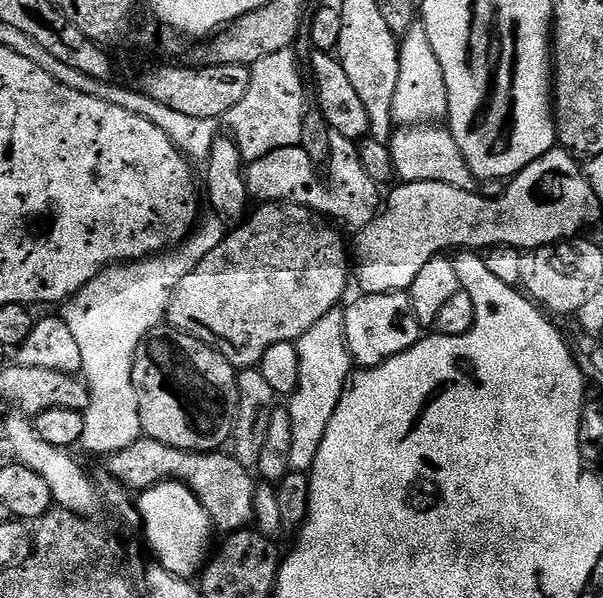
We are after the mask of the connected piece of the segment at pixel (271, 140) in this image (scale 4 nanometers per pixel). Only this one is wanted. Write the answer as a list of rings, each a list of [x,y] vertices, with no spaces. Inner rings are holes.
[[[292,47],[278,49],[278,53],[270,53],[262,57],[262,61],[252,64],[250,68],[252,76],[246,89],[246,97],[242,97],[242,101],[238,101],[238,105],[234,105],[234,109],[230,109],[223,117],[223,122],[228,123],[227,134],[238,145],[241,157],[248,163],[256,162],[276,149],[300,146],[304,112],[309,110],[310,103],[308,103],[308,91],[304,88],[304,75],[300,72],[300,59],[294,52]]]

